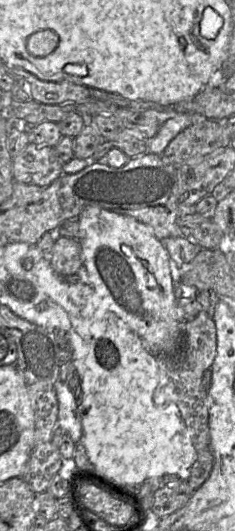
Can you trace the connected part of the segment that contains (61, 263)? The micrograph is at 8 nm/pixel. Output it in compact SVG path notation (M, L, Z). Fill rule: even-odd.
M58 236L52 247L50 264L58 276L76 274L83 266L82 250L79 241Z

